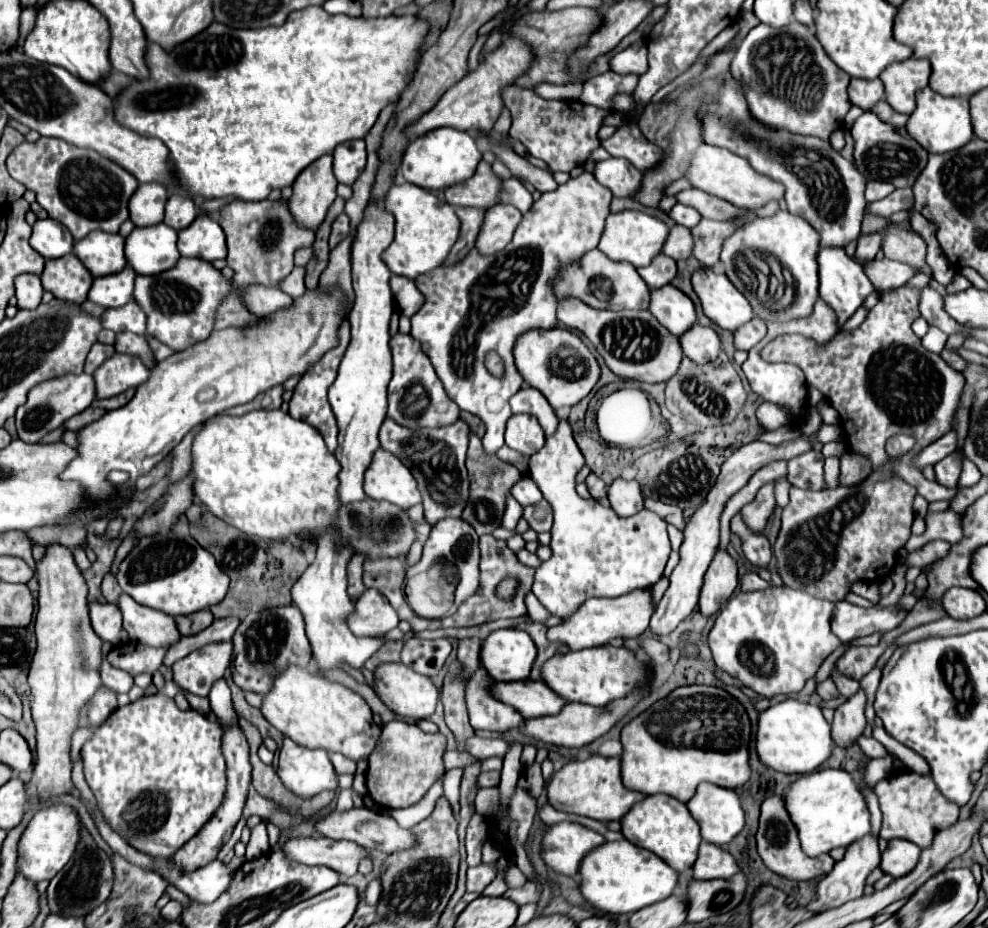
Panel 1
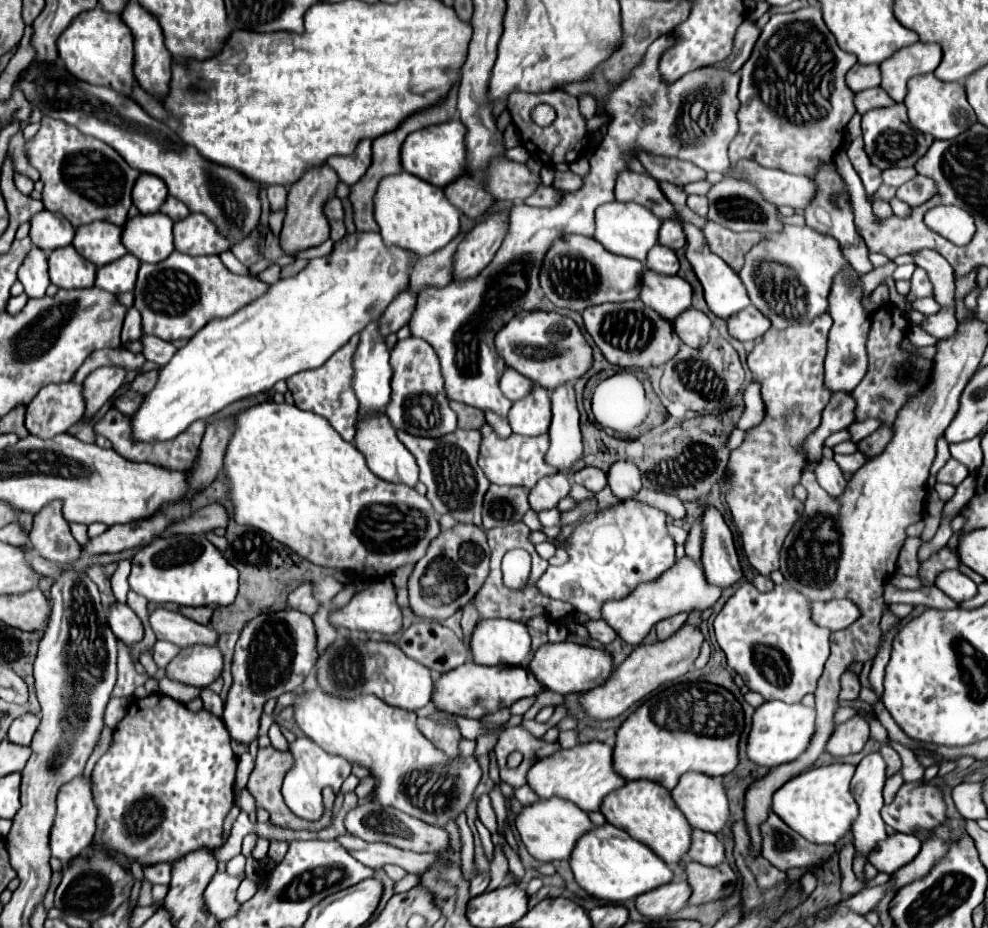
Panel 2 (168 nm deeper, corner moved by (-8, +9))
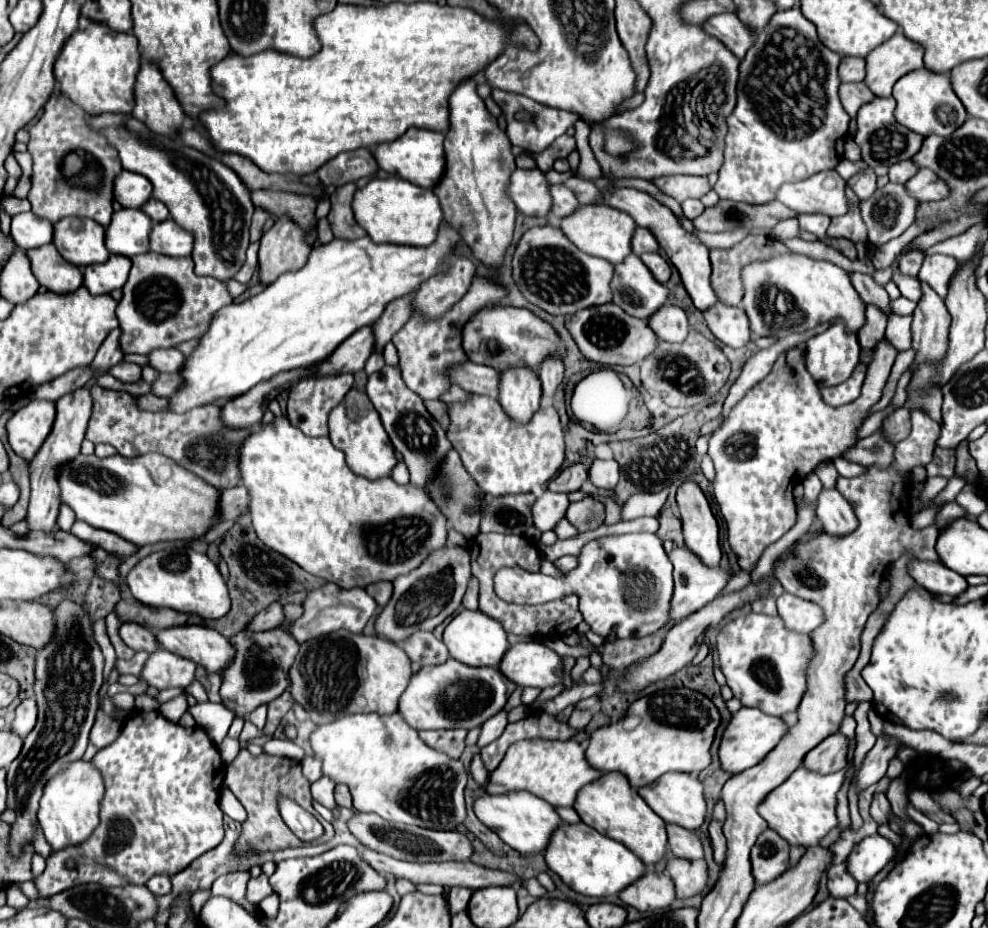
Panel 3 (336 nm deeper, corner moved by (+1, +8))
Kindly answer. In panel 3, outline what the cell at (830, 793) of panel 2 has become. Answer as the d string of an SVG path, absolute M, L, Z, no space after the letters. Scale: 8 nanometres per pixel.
M848 766L835 774L809 772L807 768L797 768L781 786L771 790L765 800L759 804L759 814L767 820L769 828L781 834L793 846L817 846L823 836L827 836L837 826L835 806L837 792L845 782Z

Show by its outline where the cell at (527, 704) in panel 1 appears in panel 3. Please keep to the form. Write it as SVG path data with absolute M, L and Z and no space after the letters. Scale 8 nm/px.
M449 658L441 666L423 666L413 674L411 686L403 692L399 702L399 714L415 730L439 730L439 728L477 728L491 716L503 710L507 698L517 690L515 682L505 678L497 668L483 666L473 668Z

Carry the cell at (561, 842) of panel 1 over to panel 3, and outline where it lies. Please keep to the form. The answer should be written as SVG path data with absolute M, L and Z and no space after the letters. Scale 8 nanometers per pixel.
M513 792L513 794L503 794L503 796L485 794L475 802L473 810L485 826L497 832L505 844L509 844L513 850L517 850L523 856L545 852L545 848L551 842L553 832L561 824L561 816L557 814L557 810L543 798L537 798L529 792Z

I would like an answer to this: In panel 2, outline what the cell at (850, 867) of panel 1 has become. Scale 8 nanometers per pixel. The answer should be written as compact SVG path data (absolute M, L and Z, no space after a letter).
M870 753L870 755L866 755L866 757L858 763L856 773L854 773L854 777L852 777L852 783L850 783L852 797L854 797L856 805L858 805L858 817L854 819L854 825L852 825L854 839L856 839L856 841L854 841L854 847L856 847L856 851L860 851L864 857L866 857L866 853L870 853L870 851L876 847L876 843L880 843L880 841L884 841L884 839L888 837L888 835L886 835L886 825L884 825L884 821L882 821L882 817L880 817L880 809L882 809L882 805L884 805L884 801L882 801L882 789L884 789L884 781L886 781L884 773L886 773L886 763L884 763L884 759L880 757L880 753Z

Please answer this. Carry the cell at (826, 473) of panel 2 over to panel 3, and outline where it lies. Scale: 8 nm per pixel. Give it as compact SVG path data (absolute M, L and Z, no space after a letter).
M823 488L817 498L817 520L825 532L841 536L857 526L857 516L837 488Z

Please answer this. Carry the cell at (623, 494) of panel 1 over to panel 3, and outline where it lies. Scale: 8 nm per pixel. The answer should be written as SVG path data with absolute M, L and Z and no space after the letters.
M595 460L589 466L589 480L597 488L605 488L605 490L615 488L619 482L619 476L621 476L621 470L615 460Z

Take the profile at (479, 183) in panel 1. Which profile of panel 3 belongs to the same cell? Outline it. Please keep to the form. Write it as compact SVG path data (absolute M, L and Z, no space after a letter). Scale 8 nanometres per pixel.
M515 168L511 182L507 186L509 198L515 202L517 210L527 216L547 216L551 208L549 182L541 170Z

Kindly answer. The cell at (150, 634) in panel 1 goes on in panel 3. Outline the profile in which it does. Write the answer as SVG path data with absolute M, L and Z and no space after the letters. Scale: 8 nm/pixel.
M171 626L153 634L161 648L205 666L207 672L221 672L233 656L229 640L207 626Z

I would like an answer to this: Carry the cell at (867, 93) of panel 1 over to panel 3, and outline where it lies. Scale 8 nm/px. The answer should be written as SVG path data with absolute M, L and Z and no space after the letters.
M843 58L839 64L841 82L863 82L865 78L865 60L863 58Z

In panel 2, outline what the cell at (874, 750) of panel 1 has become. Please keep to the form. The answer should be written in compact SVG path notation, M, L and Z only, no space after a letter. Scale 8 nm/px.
M886 745L886 747L882 747L880 749L880 755L884 757L884 761L886 761L886 779L890 779L892 775L896 775L898 771L900 771L900 755L890 747L890 745Z

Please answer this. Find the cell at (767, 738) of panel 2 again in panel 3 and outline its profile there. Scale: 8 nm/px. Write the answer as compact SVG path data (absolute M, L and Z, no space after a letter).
M741 708L739 712L733 714L733 718L721 738L721 746L719 746L721 768L731 774L739 774L751 766L759 764L779 744L783 734L787 734L787 730L789 730L789 726L779 716L765 714L759 708Z

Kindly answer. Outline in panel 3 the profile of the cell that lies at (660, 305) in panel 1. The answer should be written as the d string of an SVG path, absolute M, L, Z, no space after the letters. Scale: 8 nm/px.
M631 254L623 264L615 266L611 280L613 302L635 318L651 318L663 304L667 304L669 288L649 274L639 256Z

